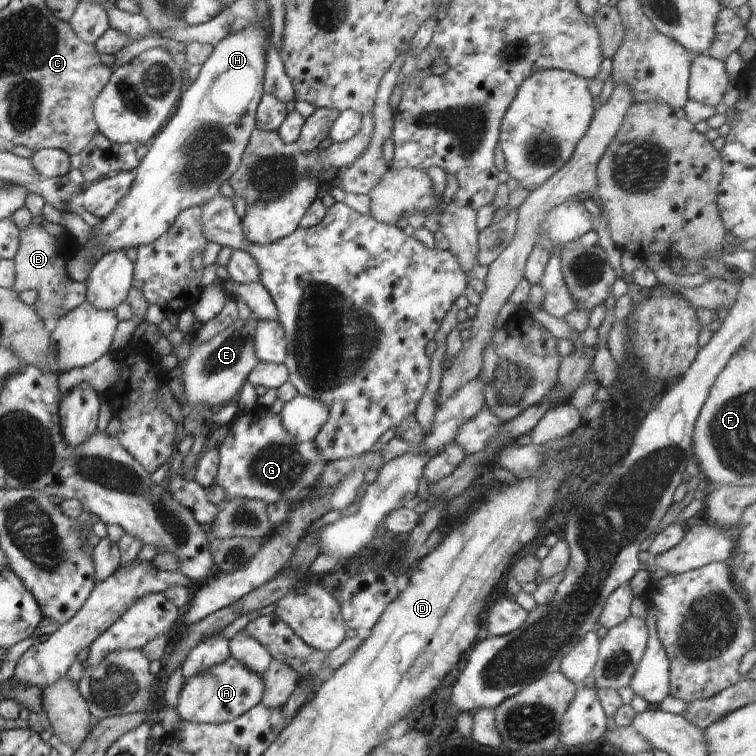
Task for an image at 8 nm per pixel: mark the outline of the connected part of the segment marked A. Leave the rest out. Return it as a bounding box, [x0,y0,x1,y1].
[176,656,263,723]

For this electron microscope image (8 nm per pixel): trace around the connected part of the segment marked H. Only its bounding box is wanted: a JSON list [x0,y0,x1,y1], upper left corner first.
[87,24,272,264]

